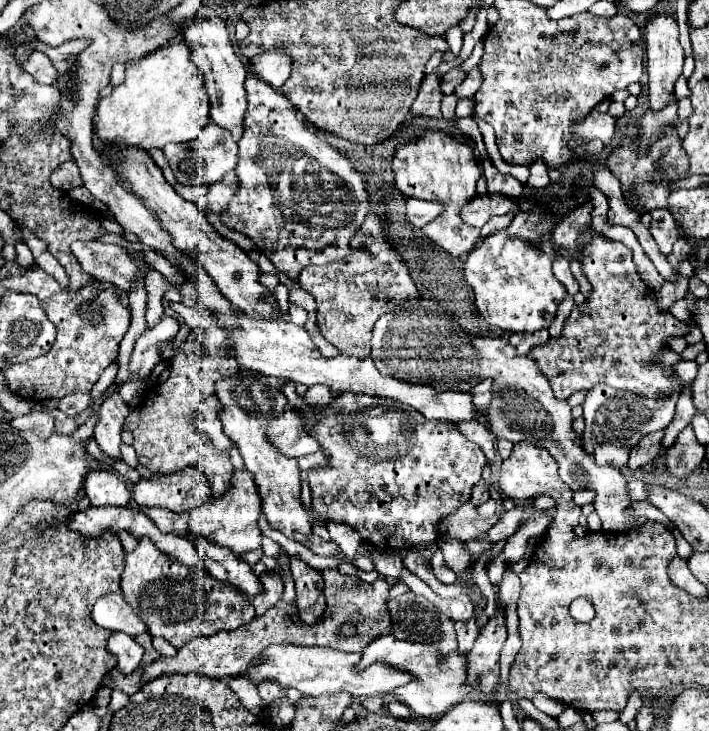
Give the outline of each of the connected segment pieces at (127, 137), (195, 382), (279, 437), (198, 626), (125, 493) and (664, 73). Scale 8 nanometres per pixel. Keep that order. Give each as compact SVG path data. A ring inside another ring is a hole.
M174 41L154 53L128 63L122 85L100 99L96 111L96 135L116 149L138 147L144 151L162 149L166 143L188 143L198 139L208 121L208 93L196 75L196 65L182 41Z
M172 303L170 307L176 315L180 315L186 325L192 329L192 333L200 335L200 331L204 331L204 345L206 349L200 353L178 353L174 355L174 359L170 361L170 377L160 383L154 391L150 391L142 405L132 409L132 413L126 419L126 427L132 431L134 435L134 449L138 455L138 461L150 469L152 473L160 473L160 475L168 475L168 473L176 473L182 471L188 465L196 465L200 459L196 457L197 447L200 439L206 439L209 444L209 437L206 433L200 433L194 425L192 425L192 413L198 409L198 403L202 403L204 399L208 399L210 395L214 395L214 385L218 379L226 379L232 375L232 369L236 369L236 359L232 359L228 355L228 351L224 351L220 345L224 345L226 337L222 327L218 325L216 317L208 311L208 309L190 309L182 303ZM158 443L162 443L164 453L158 449Z
M284 411L280 417L270 419L266 429L266 439L286 457L302 457L316 453L316 441L304 435L304 419L296 411Z
M140 539L138 547L126 555L122 593L136 607L136 615L146 623L150 635L164 637L174 647L182 647L188 639L200 635L238 629L254 619L254 607L244 607L244 597L232 591L228 583L220 583L210 575L196 575L196 571L188 571L180 563L168 563L150 539Z
M92 471L84 479L84 493L90 499L92 507L126 507L132 499L126 483L110 471Z
M652 13L650 21L646 23L646 57L648 57L648 75L650 75L650 107L652 109L662 109L672 101L672 93L674 93L674 81L678 79L678 75L682 73L682 65L684 65L684 51L682 45L678 43L678 21L670 15L670 13Z

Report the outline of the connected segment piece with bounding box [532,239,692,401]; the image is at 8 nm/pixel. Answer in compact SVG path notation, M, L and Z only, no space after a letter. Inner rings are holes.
M596 239L584 251L582 269L592 285L592 295L586 305L574 311L588 313L592 323L566 323L558 339L550 339L544 347L532 351L540 371L548 377L558 399L568 399L576 391L588 391L596 383L608 383L614 389L626 389L650 399L666 401L672 391L692 387L678 377L676 369L656 361L656 355L670 351L670 337L686 337L690 321L680 321L668 311L656 307L652 289L640 279L632 263L632 251L608 239Z

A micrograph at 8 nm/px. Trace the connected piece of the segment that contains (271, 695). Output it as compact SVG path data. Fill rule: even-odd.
M264 683L264 687L258 687L258 691L260 697L268 701L268 705L272 705L280 697L280 687L276 687L276 683Z

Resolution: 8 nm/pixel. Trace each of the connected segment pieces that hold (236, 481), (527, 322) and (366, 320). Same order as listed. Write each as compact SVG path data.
M234 471L232 477L232 489L220 497L210 499L204 505L196 507L192 511L190 521L190 533L200 539L206 537L210 543L216 543L218 547L230 549L234 555L242 555L248 551L254 551L260 547L262 533L258 529L258 511L260 511L260 497L256 489L256 481L252 479L252 473L248 471Z
M506 229L488 235L480 247L468 253L464 263L464 277L474 291L480 315L490 325L512 333L548 329L556 319L558 305L566 297L564 285L552 273L552 263L558 255L562 255L558 249L544 253L536 247L516 247L516 239L510 239Z
M372 211L356 237L352 239L352 253L328 265L308 265L302 269L298 283L316 299L316 325L324 339L340 349L344 355L368 357L372 327L378 317L404 307L410 299L420 299L420 293L408 273L406 259L386 239L382 219Z

